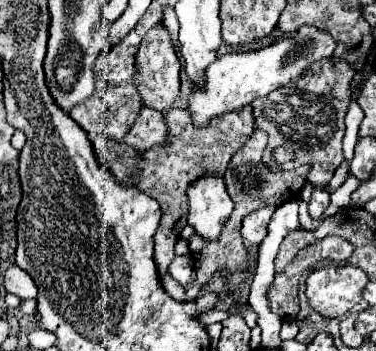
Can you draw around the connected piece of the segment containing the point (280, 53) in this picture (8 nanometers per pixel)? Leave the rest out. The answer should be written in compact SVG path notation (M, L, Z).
M303 26L293 36L279 40L263 50L225 54L225 56L217 58L211 66L207 66L203 84L201 86L193 84L193 88L191 88L191 96L189 96L189 104L187 104L191 122L195 122L195 126L203 128L203 126L211 124L213 118L221 118L223 114L227 114L231 110L243 108L253 98L265 96L271 90L277 90L283 84L287 84L289 80L301 78L303 70L311 62L331 56L333 50L335 50L335 40L331 38L331 34L311 28L311 26Z

